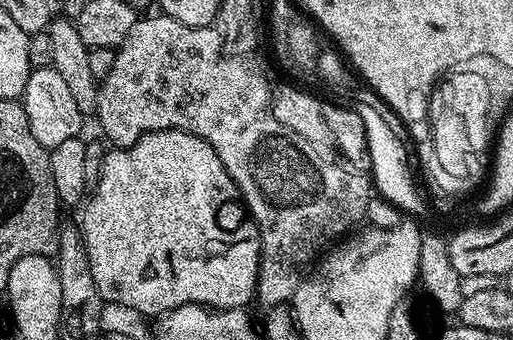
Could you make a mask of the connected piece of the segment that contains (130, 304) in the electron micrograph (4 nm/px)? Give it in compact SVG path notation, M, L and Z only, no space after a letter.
M160 129L154 133L145 133L138 141L136 141L131 147L126 149L118 149L116 147L110 148L106 152L105 158L102 161L102 178L99 179L99 185L95 191L88 194L87 200L84 202L83 208L80 210L81 223L79 222L79 230L81 237L85 241L85 249L87 253L87 259L90 261L90 267L92 272L92 278L95 279L95 284L99 289L99 295L105 303L111 303L114 301L117 305L122 305L125 309L134 309L137 313L146 313L150 319L156 319L163 313L170 313L175 307L183 307L184 305L203 305L210 309L239 309L248 306L248 301L254 300L257 292L257 277L261 273L261 236L257 230L257 225L250 217L248 209L245 208L245 202L240 193L237 191L237 184L231 179L231 175L227 175L227 171L223 167L223 159L219 159L219 155L215 155L215 151L209 144L202 139L202 137L196 137L191 135L187 131L182 129Z

